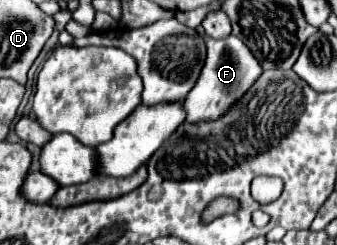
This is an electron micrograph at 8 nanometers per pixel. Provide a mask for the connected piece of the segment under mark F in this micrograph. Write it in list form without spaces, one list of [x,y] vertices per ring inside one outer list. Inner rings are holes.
[[[228,35],[224,39],[206,37],[206,47],[208,47],[208,57],[202,67],[200,79],[196,81],[194,89],[188,93],[184,101],[184,109],[188,113],[186,121],[190,123],[202,121],[202,119],[218,119],[220,115],[224,115],[230,109],[230,105],[236,103],[262,73],[262,67],[256,61],[256,57],[234,35]]]

